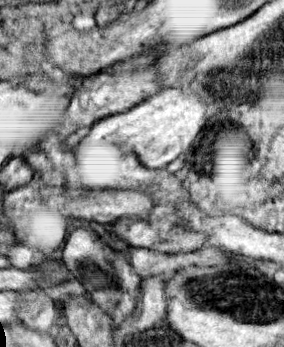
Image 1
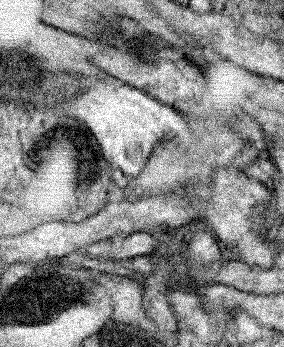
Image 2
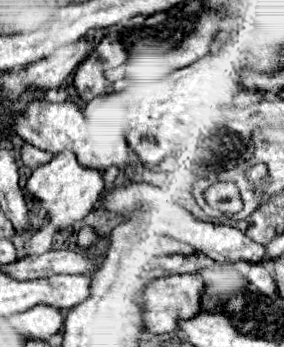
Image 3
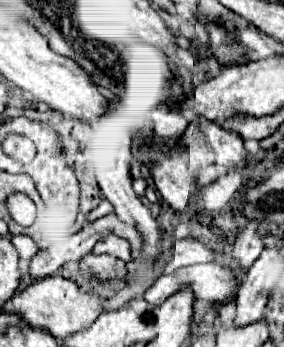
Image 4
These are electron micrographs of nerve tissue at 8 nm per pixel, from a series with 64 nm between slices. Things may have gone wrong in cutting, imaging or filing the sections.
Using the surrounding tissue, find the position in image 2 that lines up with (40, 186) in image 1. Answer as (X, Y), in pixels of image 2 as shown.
(238, 185)

